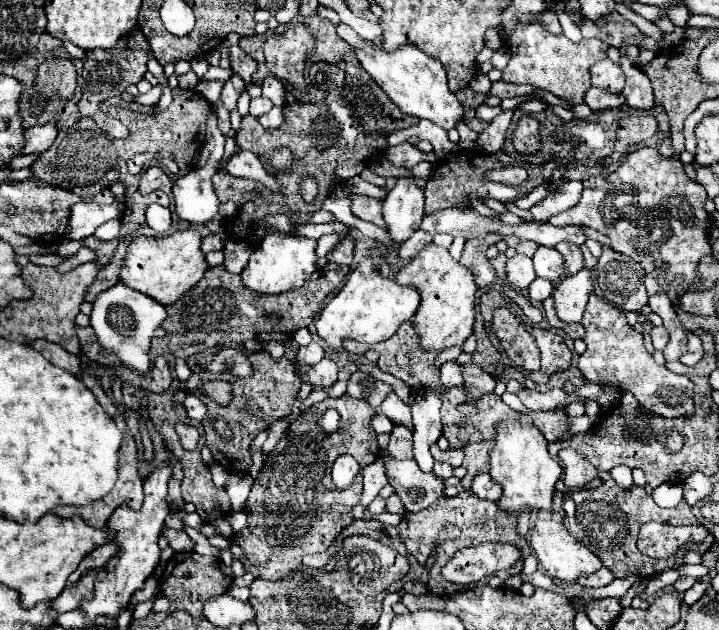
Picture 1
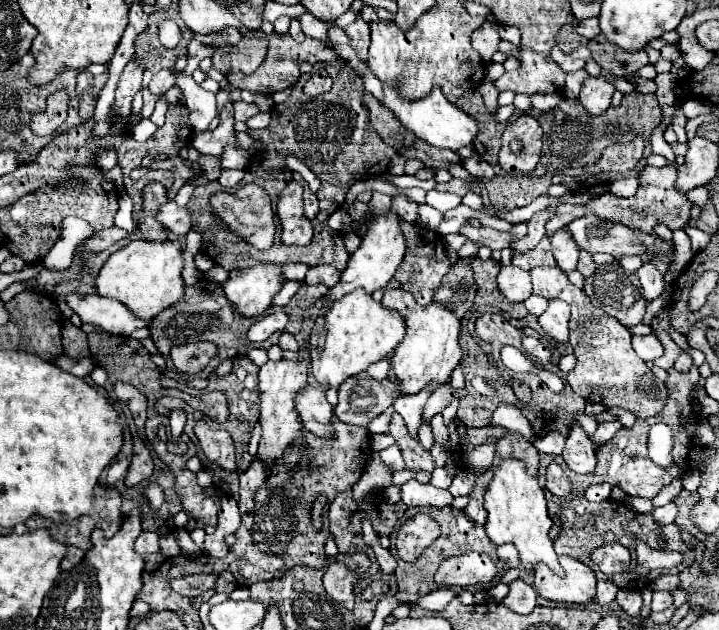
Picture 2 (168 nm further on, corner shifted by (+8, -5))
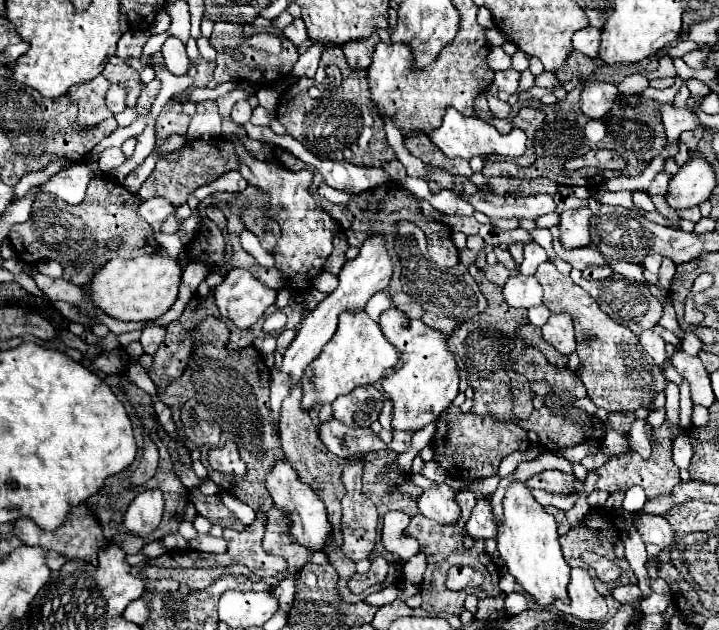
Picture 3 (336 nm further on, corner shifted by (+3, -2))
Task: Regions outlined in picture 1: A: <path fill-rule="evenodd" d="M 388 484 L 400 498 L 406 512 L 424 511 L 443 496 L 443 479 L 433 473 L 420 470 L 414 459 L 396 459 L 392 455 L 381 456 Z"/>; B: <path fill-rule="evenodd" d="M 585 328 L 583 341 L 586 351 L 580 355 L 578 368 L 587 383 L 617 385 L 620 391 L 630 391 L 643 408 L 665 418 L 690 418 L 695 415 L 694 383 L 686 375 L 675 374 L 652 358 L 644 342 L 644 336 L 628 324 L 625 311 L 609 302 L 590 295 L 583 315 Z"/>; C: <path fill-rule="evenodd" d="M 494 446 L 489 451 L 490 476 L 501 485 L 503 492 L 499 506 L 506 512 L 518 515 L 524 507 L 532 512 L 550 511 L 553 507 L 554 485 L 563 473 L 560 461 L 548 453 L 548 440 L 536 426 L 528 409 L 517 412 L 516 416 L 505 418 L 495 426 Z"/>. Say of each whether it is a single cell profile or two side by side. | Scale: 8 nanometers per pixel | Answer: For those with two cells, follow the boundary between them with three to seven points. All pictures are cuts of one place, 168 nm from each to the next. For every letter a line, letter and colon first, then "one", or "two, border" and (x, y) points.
A: one
B: one
C: one

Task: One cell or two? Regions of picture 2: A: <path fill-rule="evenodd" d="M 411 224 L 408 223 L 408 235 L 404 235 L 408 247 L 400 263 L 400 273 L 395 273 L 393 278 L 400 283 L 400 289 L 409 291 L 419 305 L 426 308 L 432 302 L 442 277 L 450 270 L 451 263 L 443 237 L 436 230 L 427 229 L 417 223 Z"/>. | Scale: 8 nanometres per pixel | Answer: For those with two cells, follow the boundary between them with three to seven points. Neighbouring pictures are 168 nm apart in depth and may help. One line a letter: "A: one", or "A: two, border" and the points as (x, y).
A: one

